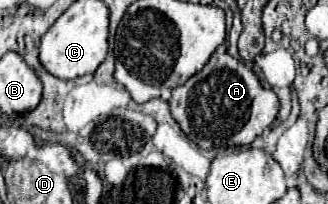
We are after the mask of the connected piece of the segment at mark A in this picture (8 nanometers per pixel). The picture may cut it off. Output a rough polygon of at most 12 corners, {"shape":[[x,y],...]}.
{"shape":[[217,51],[173,89],[201,149],[245,147],[275,121],[277,95]]}

